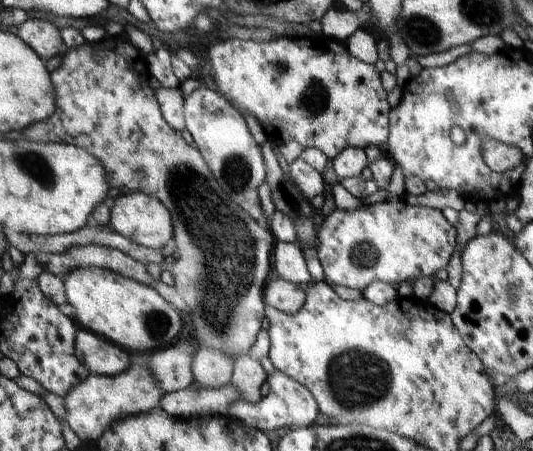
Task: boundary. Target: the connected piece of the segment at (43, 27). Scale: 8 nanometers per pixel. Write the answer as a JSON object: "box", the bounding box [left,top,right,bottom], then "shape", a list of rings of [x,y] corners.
{"box":[17,18,64,60],"shape":[[[29,18],[18,26],[17,36],[44,60],[64,51],[60,30],[47,20]]]}

